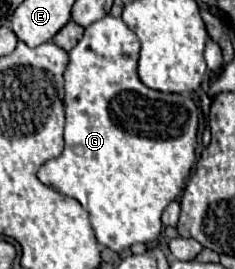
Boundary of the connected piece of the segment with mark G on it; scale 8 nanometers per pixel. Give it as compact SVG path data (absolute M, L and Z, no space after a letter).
M114 16L90 24L82 40L70 50L70 62L64 72L64 150L62 156L40 166L42 184L76 198L90 214L92 228L102 246L120 252L136 242L152 242L158 238L164 208L182 192L186 178L196 162L196 136L200 110L190 94L164 94L150 90L138 78L140 52L138 36Z

